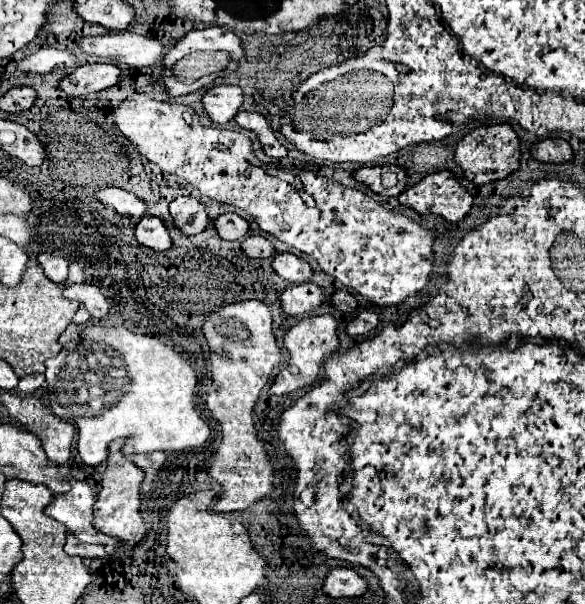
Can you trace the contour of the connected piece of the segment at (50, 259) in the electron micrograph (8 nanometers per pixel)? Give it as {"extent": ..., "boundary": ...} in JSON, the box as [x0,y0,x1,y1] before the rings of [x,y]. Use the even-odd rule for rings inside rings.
{"extent":[38,254,68,282],"boundary":[[[38,254],[38,262],[44,266],[44,272],[54,282],[66,282],[68,276],[68,260],[58,258],[54,254]]]}

